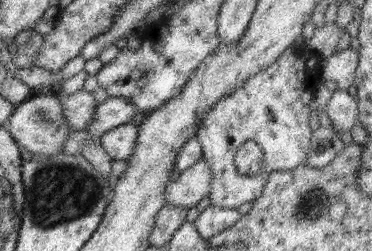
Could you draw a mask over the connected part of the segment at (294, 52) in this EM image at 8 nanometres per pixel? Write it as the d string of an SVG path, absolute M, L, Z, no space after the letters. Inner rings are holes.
M298 46L288 47L270 66L253 74L236 90L225 94L205 114L196 134L201 144L203 157L211 168L211 188L208 198L211 206L222 209L238 208L245 203L254 202L260 198L267 181L267 174L273 171L287 171L295 169L307 162L310 150L313 129L309 118L311 115L310 103L318 86L322 84L321 59L312 51L300 52ZM247 140L254 140L263 150L263 168L252 176L241 175L234 164L236 151Z

